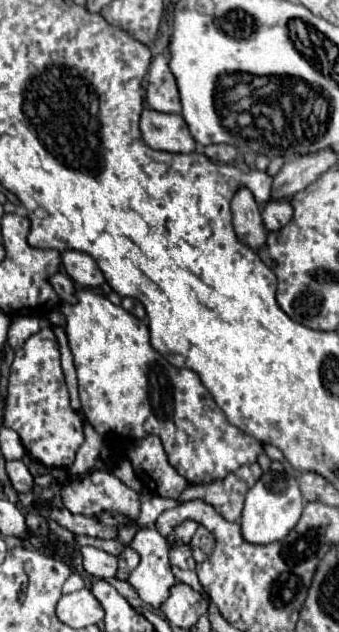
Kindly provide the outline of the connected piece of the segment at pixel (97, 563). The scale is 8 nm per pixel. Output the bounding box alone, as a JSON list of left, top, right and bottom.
[81,547,117,579]

